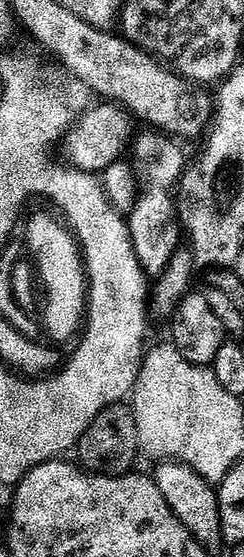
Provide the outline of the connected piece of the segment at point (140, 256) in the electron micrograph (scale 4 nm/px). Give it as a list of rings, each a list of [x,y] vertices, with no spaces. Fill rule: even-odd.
[[[149,133],[145,139],[145,151],[137,151],[133,155],[135,175],[143,184],[143,190],[138,194],[137,203],[128,212],[129,235],[128,242],[133,244],[138,261],[146,276],[160,277],[165,267],[173,259],[173,254],[183,243],[183,227],[179,222],[179,207],[175,195],[169,190],[178,186],[179,180],[187,170],[185,151],[176,138],[164,133]],[[137,162],[137,167],[136,163]],[[182,239],[182,243],[181,243]]]

